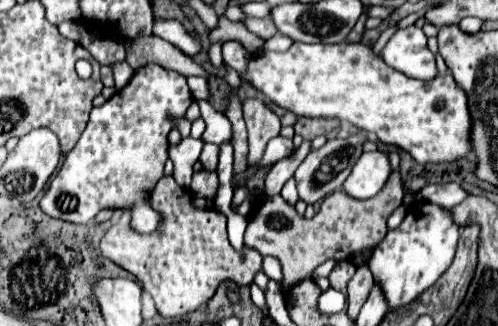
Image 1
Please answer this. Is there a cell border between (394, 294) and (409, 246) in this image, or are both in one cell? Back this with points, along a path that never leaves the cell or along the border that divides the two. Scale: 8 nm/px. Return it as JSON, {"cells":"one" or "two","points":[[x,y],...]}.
{"cells":"one","points":[[399,270]]}

